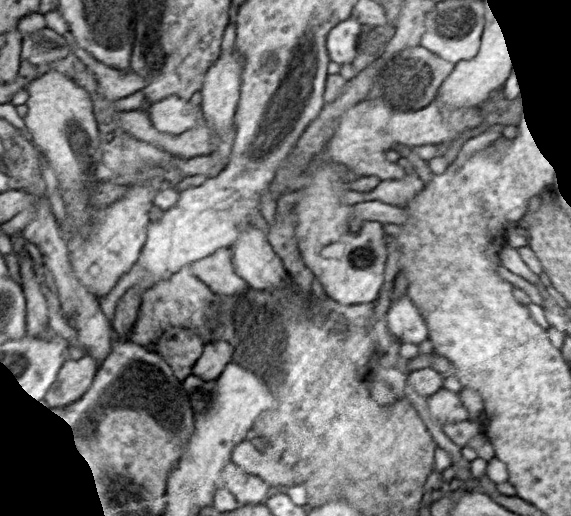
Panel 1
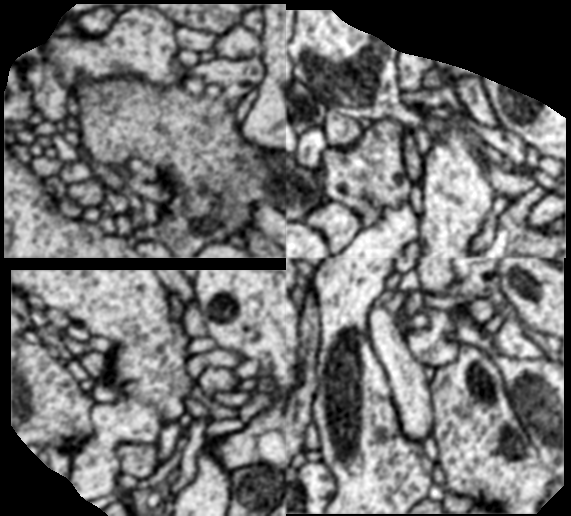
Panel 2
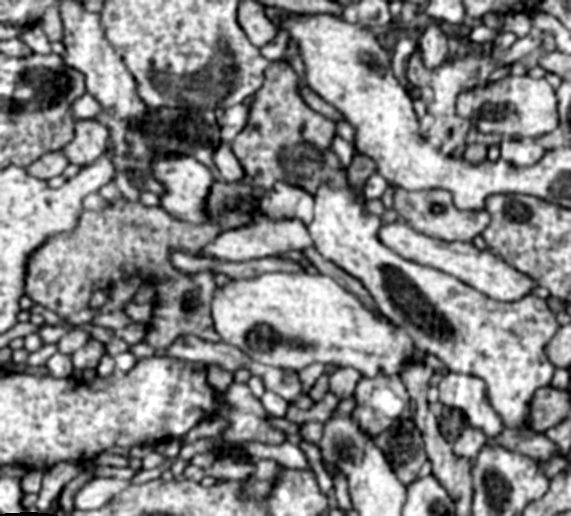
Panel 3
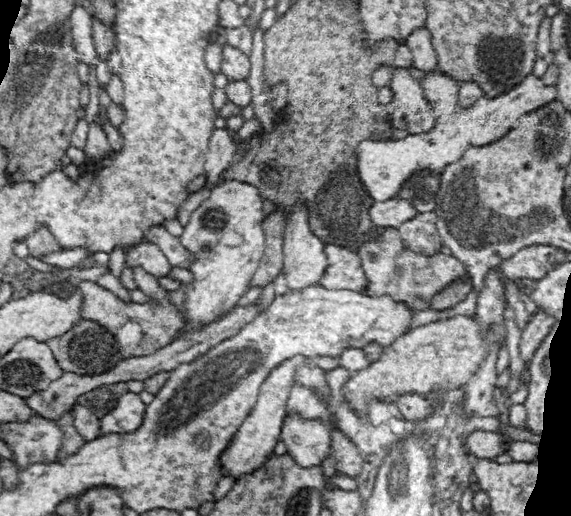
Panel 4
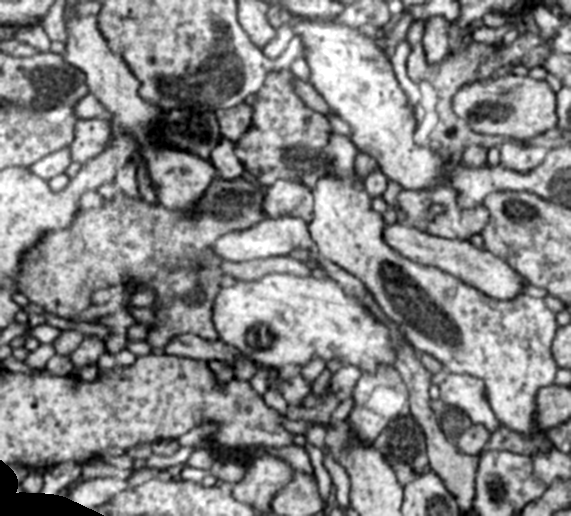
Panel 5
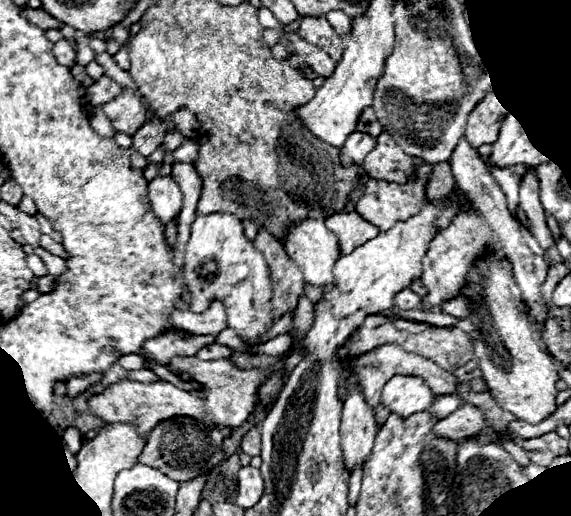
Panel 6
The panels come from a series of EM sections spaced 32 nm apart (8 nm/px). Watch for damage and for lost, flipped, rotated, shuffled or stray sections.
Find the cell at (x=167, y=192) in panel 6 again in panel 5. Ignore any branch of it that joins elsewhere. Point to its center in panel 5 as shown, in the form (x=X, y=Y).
(x=190, y=346)

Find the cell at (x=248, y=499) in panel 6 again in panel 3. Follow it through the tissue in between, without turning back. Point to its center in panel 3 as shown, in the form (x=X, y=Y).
(x=469, y=393)

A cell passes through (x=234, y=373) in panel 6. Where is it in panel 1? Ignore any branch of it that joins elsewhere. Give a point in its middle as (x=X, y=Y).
(x=356, y=141)

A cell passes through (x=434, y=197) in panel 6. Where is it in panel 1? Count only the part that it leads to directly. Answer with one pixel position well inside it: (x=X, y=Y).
(x=126, y=311)

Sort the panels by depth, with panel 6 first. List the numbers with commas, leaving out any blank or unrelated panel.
6, 1, 4, 2, 5, 3

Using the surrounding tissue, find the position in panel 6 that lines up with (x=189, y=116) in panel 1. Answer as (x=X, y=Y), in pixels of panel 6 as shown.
(x=386, y=398)

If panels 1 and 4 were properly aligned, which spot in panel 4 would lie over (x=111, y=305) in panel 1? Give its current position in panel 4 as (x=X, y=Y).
(x=465, y=306)

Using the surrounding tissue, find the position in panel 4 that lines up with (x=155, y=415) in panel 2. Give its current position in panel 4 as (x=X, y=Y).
(x=87, y=228)

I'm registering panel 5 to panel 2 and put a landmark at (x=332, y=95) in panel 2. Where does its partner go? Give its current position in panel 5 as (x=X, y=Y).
(x=212, y=99)

